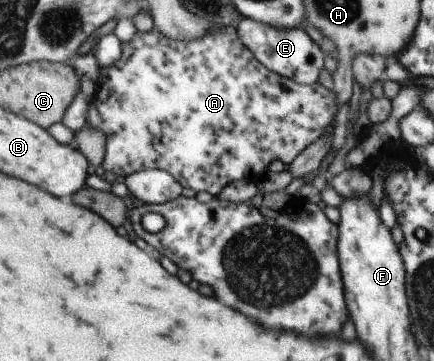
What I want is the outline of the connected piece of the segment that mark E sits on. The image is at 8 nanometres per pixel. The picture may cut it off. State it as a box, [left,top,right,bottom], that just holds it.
[236,17,326,84]

